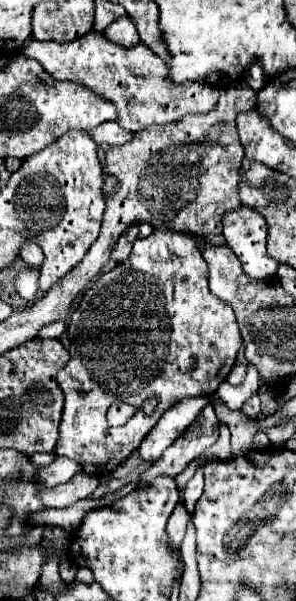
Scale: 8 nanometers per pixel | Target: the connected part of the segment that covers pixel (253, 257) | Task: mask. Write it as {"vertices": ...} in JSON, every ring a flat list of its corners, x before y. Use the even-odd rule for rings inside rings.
{"vertices":[[239,206,223,214,223,236,249,278,263,280,275,276,277,262,267,256,267,224,259,212]]}

